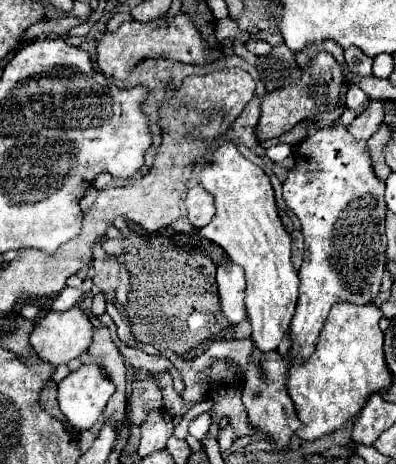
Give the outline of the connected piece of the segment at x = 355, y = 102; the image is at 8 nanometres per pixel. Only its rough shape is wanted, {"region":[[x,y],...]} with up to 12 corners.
{"region":[[360,86],[346,92],[346,108],[360,112],[368,96]]}

